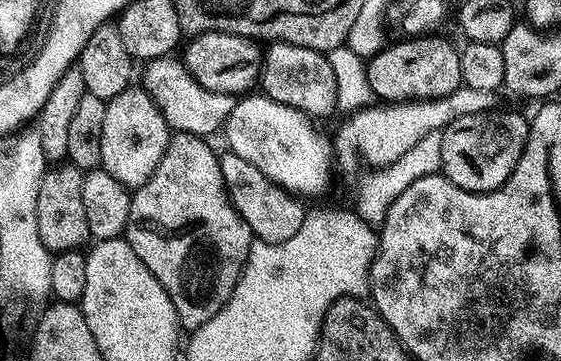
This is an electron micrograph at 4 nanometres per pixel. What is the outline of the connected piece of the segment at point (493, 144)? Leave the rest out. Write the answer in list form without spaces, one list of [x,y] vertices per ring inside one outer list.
[[[502,112],[464,115],[441,130],[440,172],[456,187],[469,193],[490,193],[512,175],[526,146],[530,122],[518,113]]]

